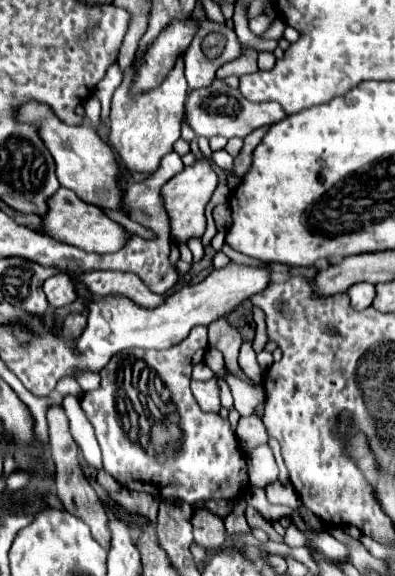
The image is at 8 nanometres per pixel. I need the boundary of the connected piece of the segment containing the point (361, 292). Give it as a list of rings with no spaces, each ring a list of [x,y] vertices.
[[[356,283],[348,289],[348,295],[350,295],[350,303],[356,311],[364,311],[368,309],[368,305],[374,303],[376,299],[376,289],[372,283]]]

